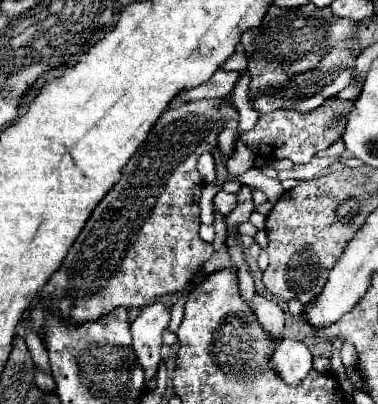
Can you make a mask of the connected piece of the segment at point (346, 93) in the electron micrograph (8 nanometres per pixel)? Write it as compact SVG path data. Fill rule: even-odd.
M352 75L351 83L343 91L339 92L335 98L343 100L356 100L362 90L362 85Z

